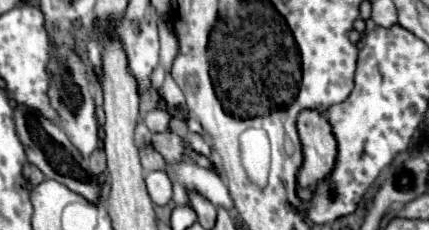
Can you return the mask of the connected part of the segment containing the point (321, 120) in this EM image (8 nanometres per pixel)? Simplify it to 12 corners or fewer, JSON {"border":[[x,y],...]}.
{"border":[[304,109],[296,119],[302,143],[298,185],[332,171],[336,141],[328,119]]}

